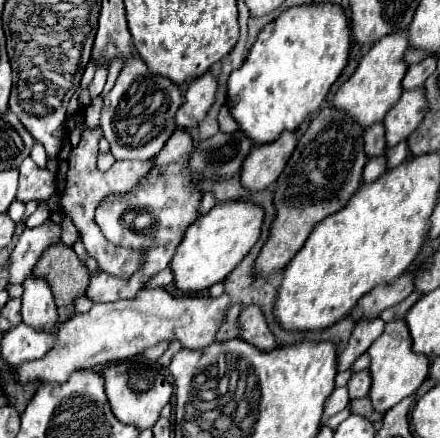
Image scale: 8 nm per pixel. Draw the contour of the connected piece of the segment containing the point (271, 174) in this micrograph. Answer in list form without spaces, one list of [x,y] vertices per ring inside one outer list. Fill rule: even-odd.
[[[282,132],[282,136],[274,140],[274,144],[262,144],[262,148],[258,148],[256,144],[242,164],[240,180],[244,188],[262,190],[270,186],[282,174],[286,162],[296,148],[296,142],[296,132]]]

